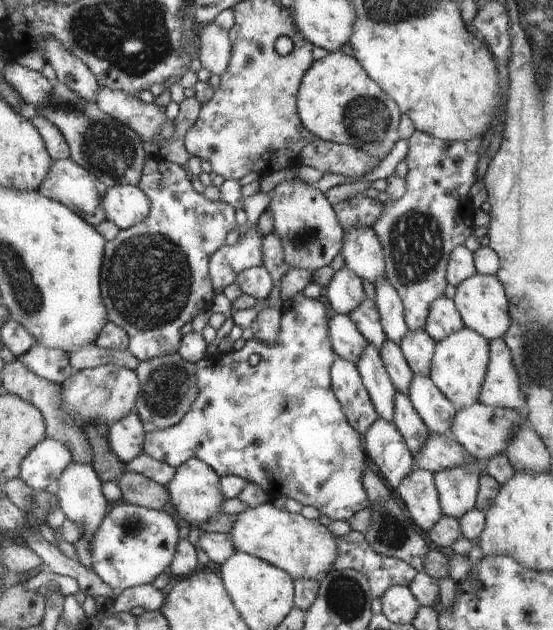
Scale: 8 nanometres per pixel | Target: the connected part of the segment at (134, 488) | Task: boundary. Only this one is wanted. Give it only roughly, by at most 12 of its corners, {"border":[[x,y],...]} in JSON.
{"border":[[129,471],[118,484],[122,501],[167,511],[180,538],[190,526],[177,514],[167,488]]}

